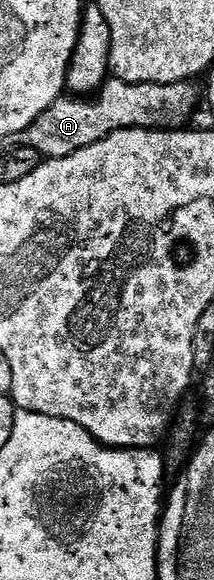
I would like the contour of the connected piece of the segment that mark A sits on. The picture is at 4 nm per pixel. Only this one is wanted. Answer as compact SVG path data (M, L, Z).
M106 79L92 98L62 98L49 107L38 120L31 122L27 130L21 133L20 143L40 152L42 157L56 158L70 156L75 150L83 150L121 128L155 128L158 130L177 130L189 120L189 115L197 108L196 83L184 84L128 84L122 80Z

